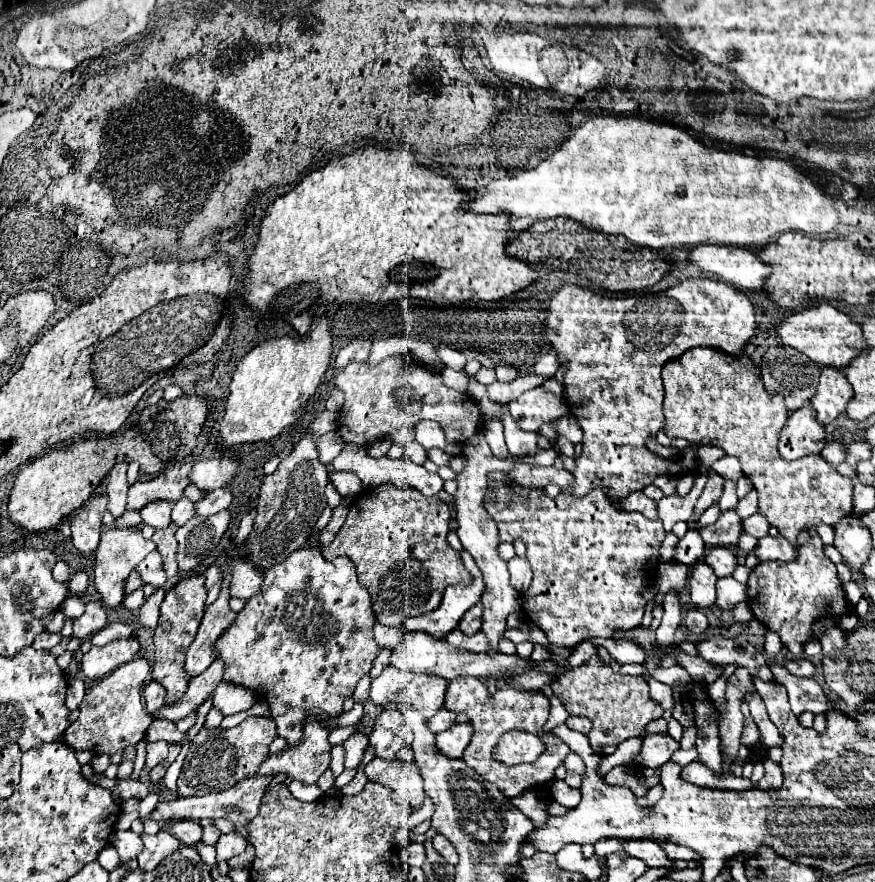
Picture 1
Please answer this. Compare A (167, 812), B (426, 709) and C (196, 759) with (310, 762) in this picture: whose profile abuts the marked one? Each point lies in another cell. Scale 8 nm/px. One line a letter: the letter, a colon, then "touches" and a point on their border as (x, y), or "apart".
A: touches (264, 774)
B: apart
C: touches (262, 763)

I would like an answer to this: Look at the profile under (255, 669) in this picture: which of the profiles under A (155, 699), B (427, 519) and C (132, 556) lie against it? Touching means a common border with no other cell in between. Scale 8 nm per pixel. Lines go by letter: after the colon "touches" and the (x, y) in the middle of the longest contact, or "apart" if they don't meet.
A: apart
B: touches (356, 576)
C: apart

